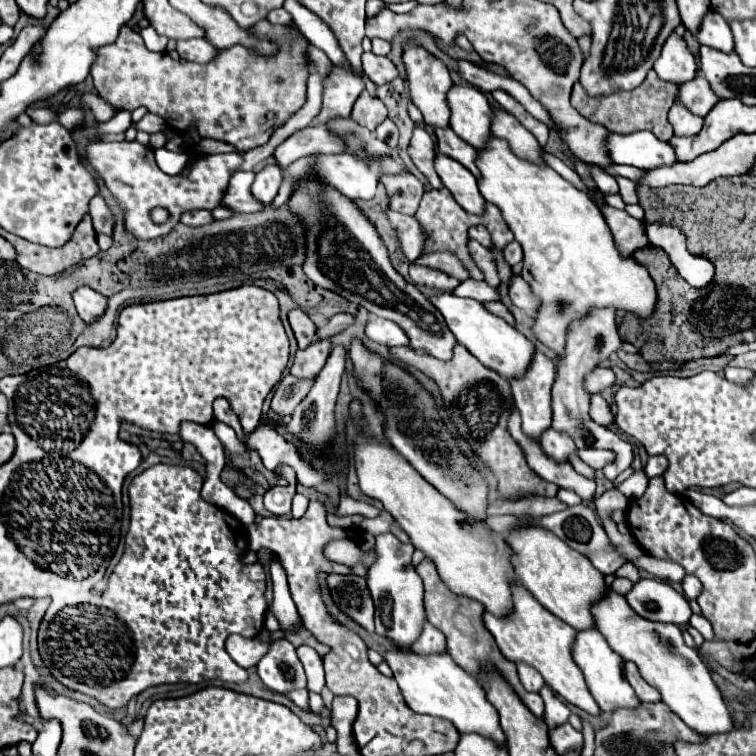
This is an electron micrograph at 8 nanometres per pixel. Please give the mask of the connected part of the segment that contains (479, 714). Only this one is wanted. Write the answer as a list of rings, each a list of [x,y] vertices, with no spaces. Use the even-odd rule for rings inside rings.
[[[394,648],[384,654],[384,660],[396,678],[404,694],[404,700],[414,712],[446,718],[456,726],[460,734],[476,732],[504,746],[504,732],[498,724],[498,714],[494,706],[490,706],[490,702],[486,700],[486,694],[478,678],[474,678],[472,674],[466,674],[466,670],[462,670],[446,652],[420,656],[420,654],[414,654],[412,650]]]

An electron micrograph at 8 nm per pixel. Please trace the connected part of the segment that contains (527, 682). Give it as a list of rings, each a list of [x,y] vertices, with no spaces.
[[[518,662],[516,666],[518,666],[518,676],[528,692],[538,692],[544,686],[544,678],[540,678],[540,674],[532,666],[522,664],[522,662]]]

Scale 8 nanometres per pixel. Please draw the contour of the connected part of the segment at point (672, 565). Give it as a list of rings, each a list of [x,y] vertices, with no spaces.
[[[642,554],[640,558],[636,560],[630,560],[636,568],[640,570],[646,570],[648,574],[656,576],[656,578],[662,578],[662,580],[674,580],[674,582],[680,582],[686,572],[682,570],[682,566],[678,566],[676,562],[666,562],[666,560],[658,560],[650,554]]]

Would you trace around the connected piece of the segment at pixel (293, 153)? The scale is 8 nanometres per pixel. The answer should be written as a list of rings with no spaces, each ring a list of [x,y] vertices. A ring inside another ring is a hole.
[[[312,122],[306,128],[298,130],[296,134],[292,134],[288,140],[284,140],[276,150],[274,150],[274,158],[278,168],[286,168],[290,166],[290,162],[302,158],[302,156],[310,156],[310,154],[340,154],[344,152],[346,146],[342,144],[342,140],[334,134],[328,132],[326,122],[312,126]]]

